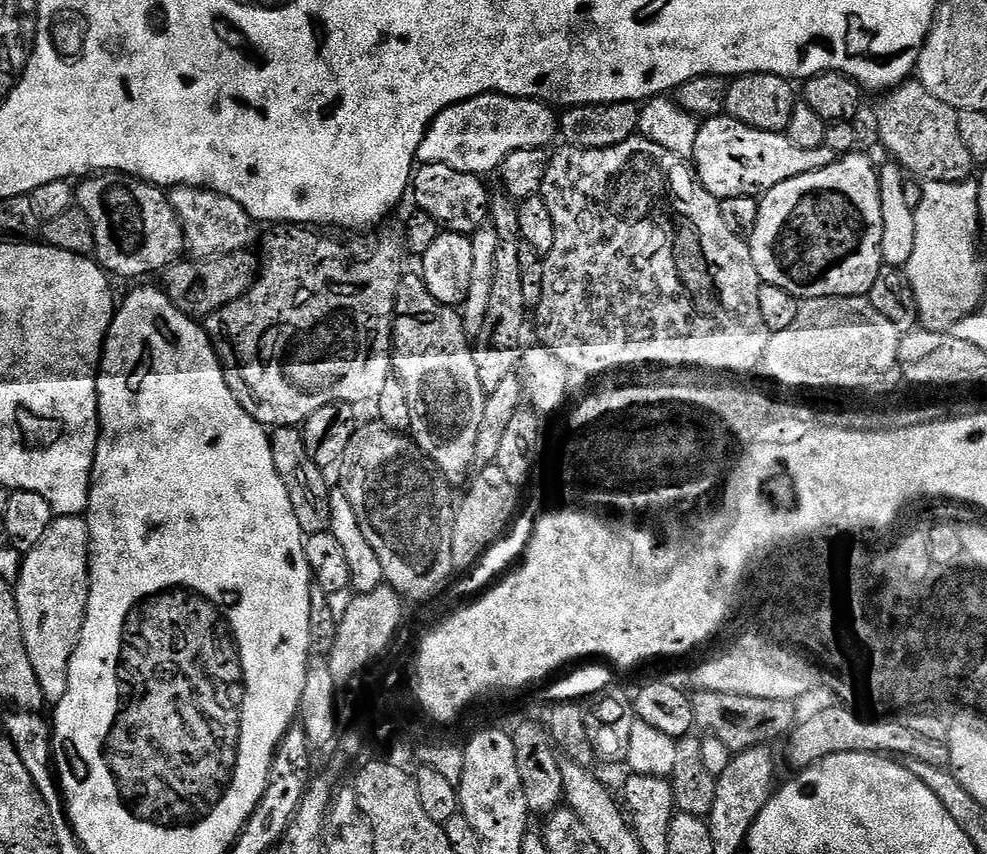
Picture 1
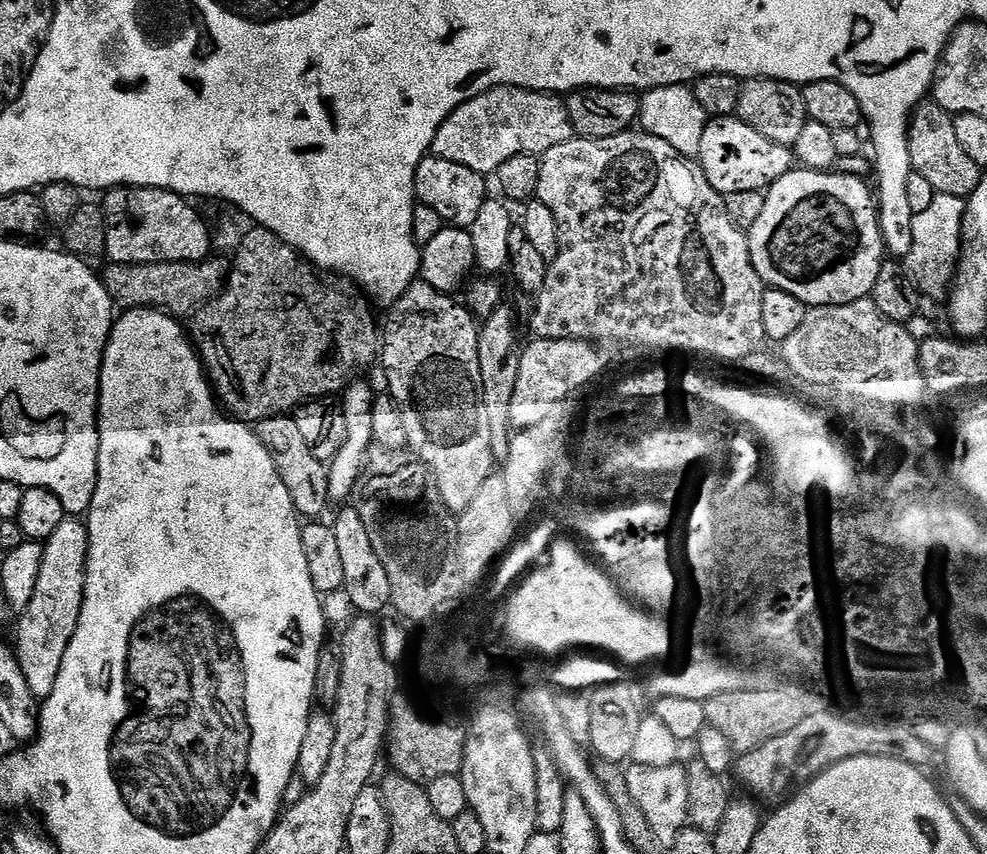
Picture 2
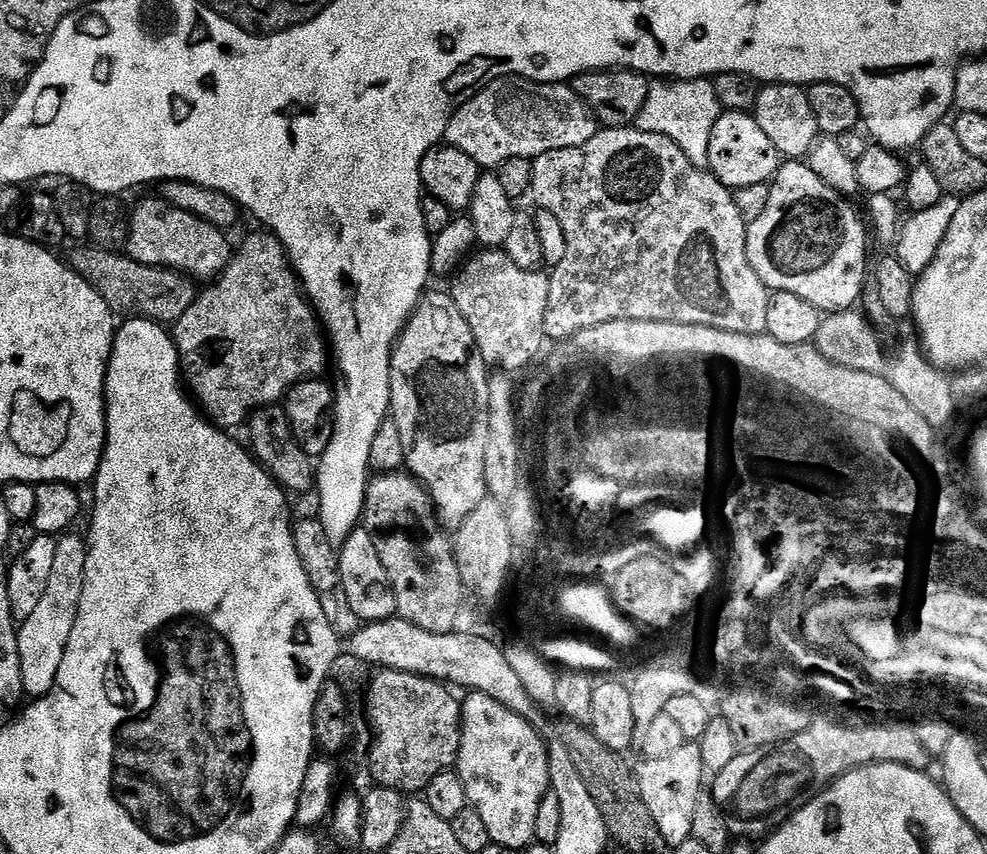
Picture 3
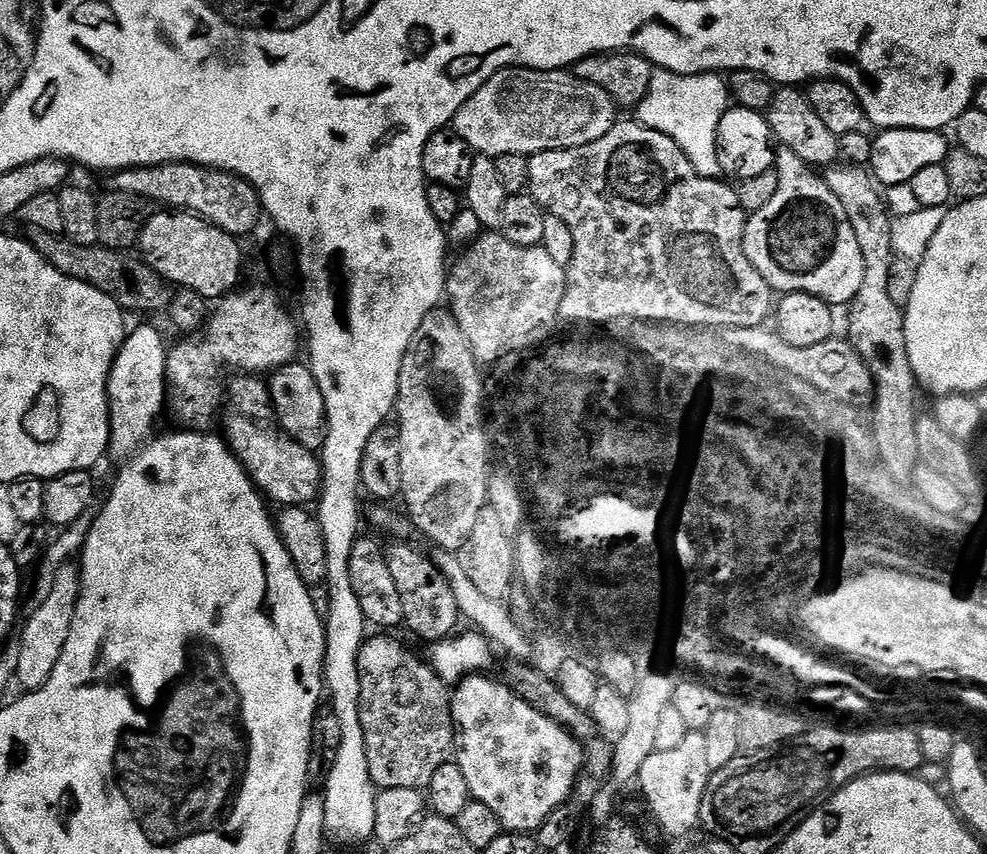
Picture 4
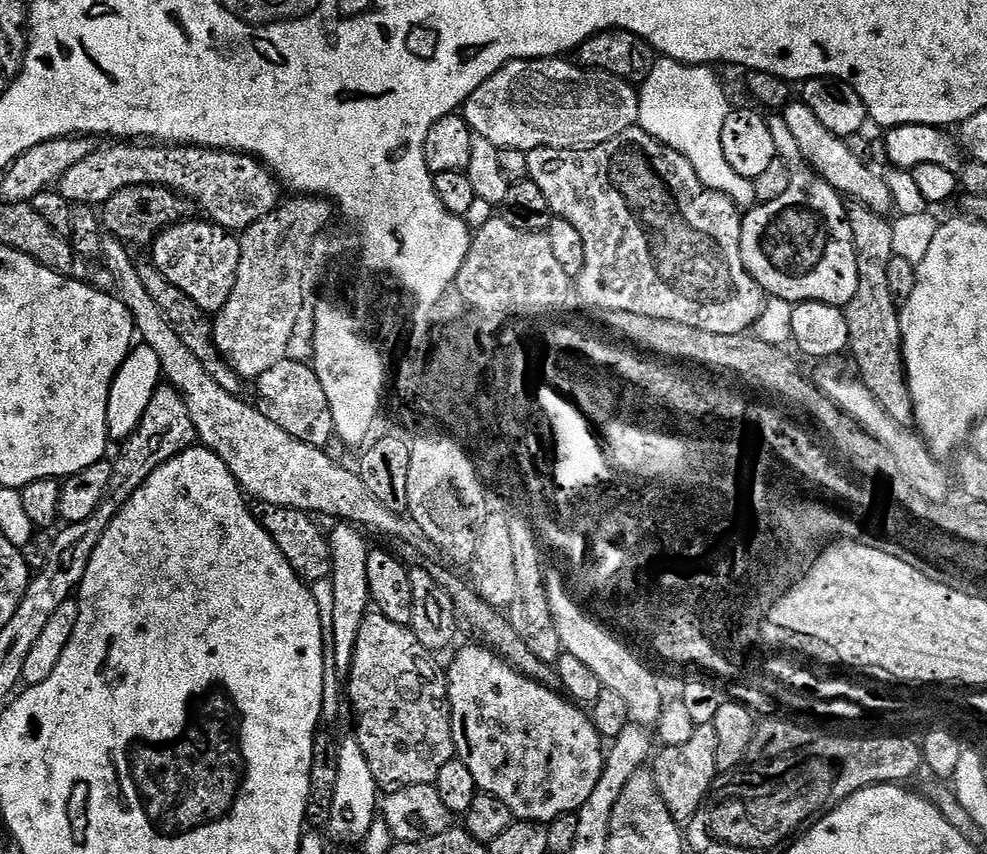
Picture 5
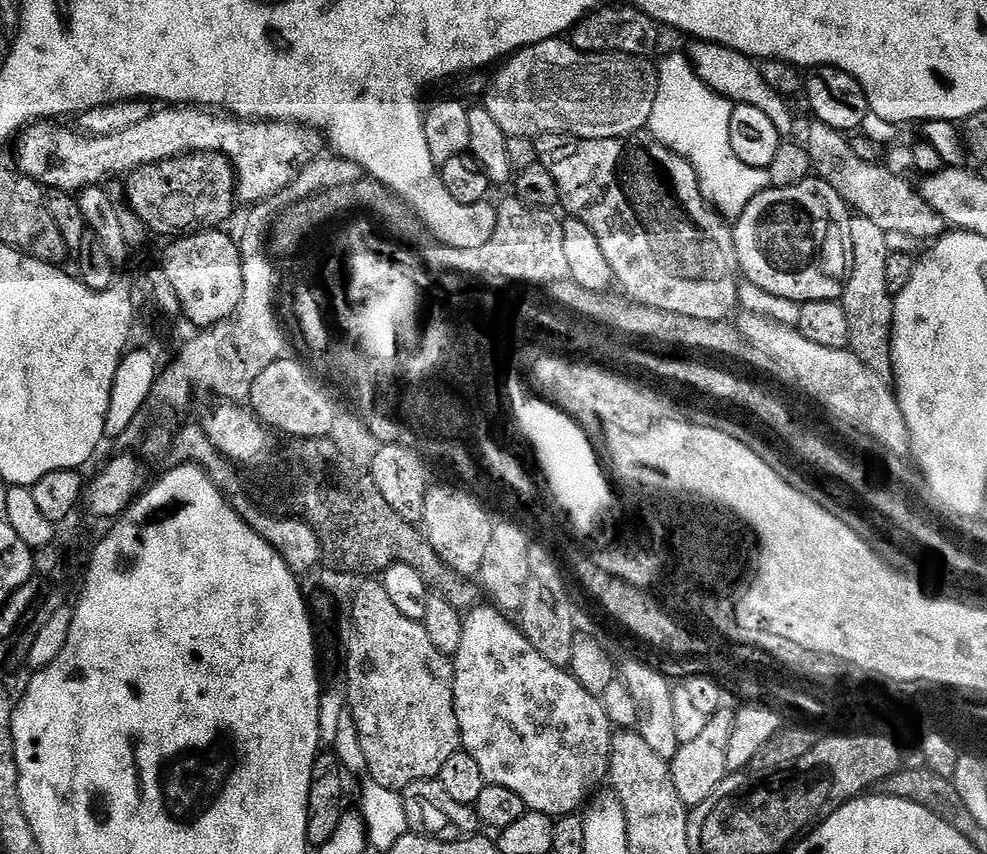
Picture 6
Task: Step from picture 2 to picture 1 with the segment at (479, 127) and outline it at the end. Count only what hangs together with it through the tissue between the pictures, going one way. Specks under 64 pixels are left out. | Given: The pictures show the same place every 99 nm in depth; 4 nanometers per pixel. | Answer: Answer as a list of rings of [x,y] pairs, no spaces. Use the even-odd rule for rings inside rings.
[[[486,92],[483,96],[472,96],[461,104],[452,104],[443,108],[435,120],[428,126],[416,158],[420,164],[441,164],[454,170],[469,172],[483,177],[484,172],[495,173],[500,163],[514,150],[523,148],[547,149],[548,143],[558,136],[558,116],[545,101],[531,100],[525,96],[501,96],[498,92]]]

